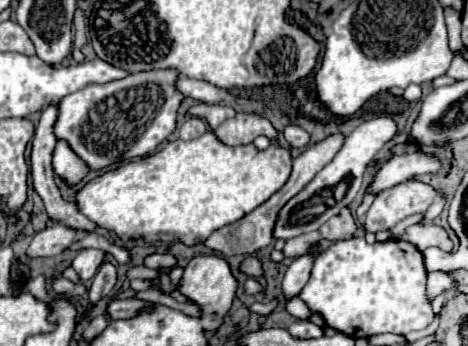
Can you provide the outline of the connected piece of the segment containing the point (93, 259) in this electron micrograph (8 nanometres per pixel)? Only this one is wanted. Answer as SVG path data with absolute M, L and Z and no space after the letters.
M87 248L87 250L81 250L75 258L73 258L73 268L75 272L79 274L81 280L91 280L97 270L101 268L101 264L105 262L105 256L107 252L103 250L95 250L95 248Z

